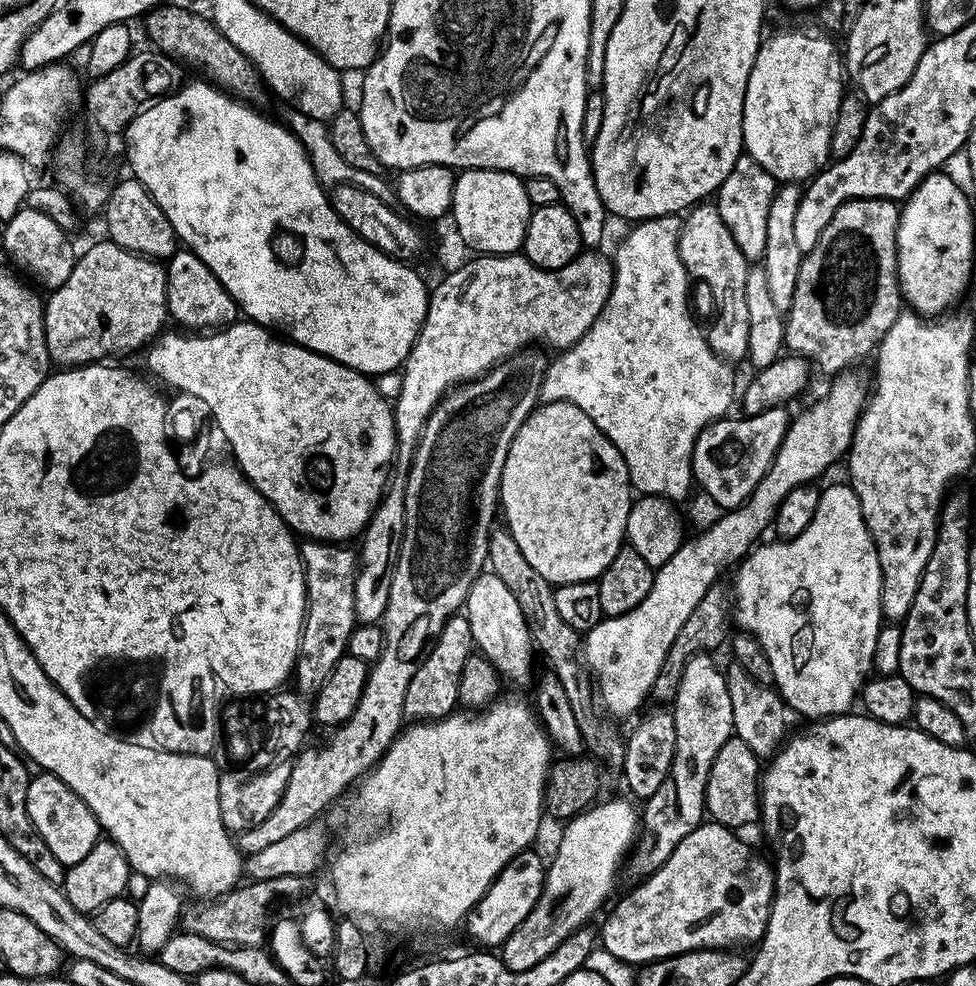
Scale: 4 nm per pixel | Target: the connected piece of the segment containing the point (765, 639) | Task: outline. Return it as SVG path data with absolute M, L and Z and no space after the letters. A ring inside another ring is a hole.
M847 482L832 484L820 493L818 510L814 519L802 534L795 536L793 540L777 539L776 544L764 544L752 549L743 560L740 561L736 572L736 584L734 583L734 620L740 623L739 627L745 632L751 632L756 637L762 650L766 650L766 658L770 658L770 666L774 670L774 687L779 692L784 703L793 713L800 716L809 716L809 721L826 720L830 716L842 716L853 711L852 703L857 703L862 689L873 671L872 659L874 658L874 642L878 642L878 634L882 627L882 613L880 610L880 587L882 586L882 574L878 562L878 550L872 541L870 530L862 518L862 506L858 502L858 494L854 494L852 485Z

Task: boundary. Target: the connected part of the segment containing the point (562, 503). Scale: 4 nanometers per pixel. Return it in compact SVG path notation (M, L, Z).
M570 402L541 403L532 409L532 413L522 422L518 434L514 434L514 442L510 442L510 450L506 454L506 466L502 466L499 507L502 509L502 520L505 520L503 523L506 525L509 534L517 542L523 557L542 578L548 580L553 586L582 582L583 580L596 580L604 573L606 566L610 566L610 562L625 543L624 531L633 503L632 481L628 479L628 467L622 458L622 454L618 454L618 446L614 446L614 442L610 442L610 438L603 436L598 430L598 426L594 426L594 422L590 422L586 410L578 410L578 406L574 406Z

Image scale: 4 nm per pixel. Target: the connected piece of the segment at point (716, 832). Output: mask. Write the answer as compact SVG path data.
M705 822L695 828L690 834L686 834L686 838L682 838L682 842L678 842L678 846L674 846L674 850L670 854L670 858L666 858L666 862L651 876L643 877L639 881L640 884L633 892L628 893L616 905L611 905L612 913L604 920L604 925L598 928L599 943L610 954L614 954L614 958L622 958L622 962L633 966L643 966L651 964L653 960L665 960L671 956L677 956L683 952L693 952L699 948L727 948L729 950L739 949L739 944L755 945L764 936L766 926L769 924L769 914L771 912L773 894L775 892L775 869L771 863L763 860L750 845L744 840L739 840L737 833L733 829L728 828L725 824L715 822Z

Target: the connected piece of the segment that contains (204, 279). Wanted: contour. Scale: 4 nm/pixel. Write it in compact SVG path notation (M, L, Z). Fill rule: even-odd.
M177 250L167 261L166 271L168 315L173 325L196 334L204 334L209 330L219 330L237 323L236 300L226 290L226 286L222 286L222 282L214 278L210 266L206 266L206 262L202 262L200 256L187 250Z

